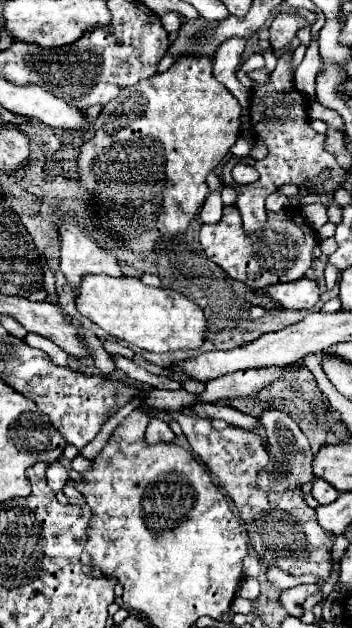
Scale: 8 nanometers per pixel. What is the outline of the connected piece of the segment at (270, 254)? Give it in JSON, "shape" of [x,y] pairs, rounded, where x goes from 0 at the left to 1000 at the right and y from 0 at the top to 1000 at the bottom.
{"shape":[[[639,328],[622,357],[571,360],[571,392],[582,404],[616,424],[628,424],[656,443],[702,452],[719,462],[741,462],[770,452],[838,449],[861,443],[889,417],[889,395],[901,392],[901,373],[866,354],[849,331],[815,328],[793,338],[759,334],[753,360],[707,376],[690,369],[685,341],[673,328]]]}

